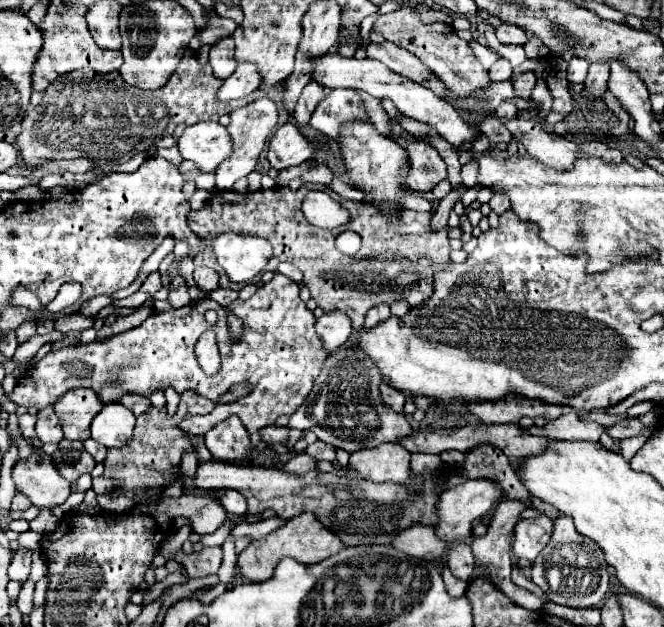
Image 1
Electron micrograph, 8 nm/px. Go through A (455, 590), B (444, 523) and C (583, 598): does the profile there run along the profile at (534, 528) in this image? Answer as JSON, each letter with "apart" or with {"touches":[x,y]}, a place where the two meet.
{"A":"apart","B":"apart","C":{"touches":[546,543]}}

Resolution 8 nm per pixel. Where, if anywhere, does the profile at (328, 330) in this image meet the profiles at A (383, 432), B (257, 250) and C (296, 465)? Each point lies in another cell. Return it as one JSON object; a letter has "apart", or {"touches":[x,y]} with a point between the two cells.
{"A":{"touches":[340,345]},"B":"apart","C":"apart"}

